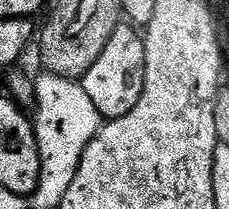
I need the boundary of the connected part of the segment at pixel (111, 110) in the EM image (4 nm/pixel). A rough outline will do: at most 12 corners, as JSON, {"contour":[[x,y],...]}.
{"contour":[[114,29],[82,80],[105,120],[138,105],[146,81],[143,34]]}

